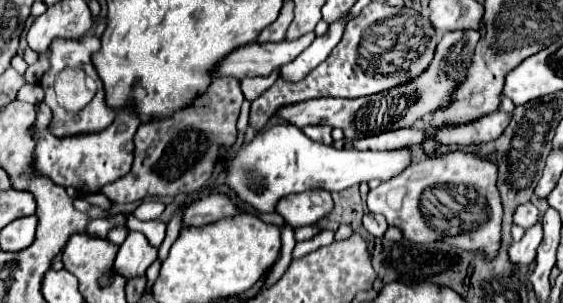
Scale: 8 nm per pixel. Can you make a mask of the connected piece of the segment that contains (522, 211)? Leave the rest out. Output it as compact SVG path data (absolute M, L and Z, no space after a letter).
M531 201L519 205L515 209L515 213L513 213L513 223L519 225L519 227L523 227L523 229L531 227L533 223L537 223L537 219L539 219L539 209Z

